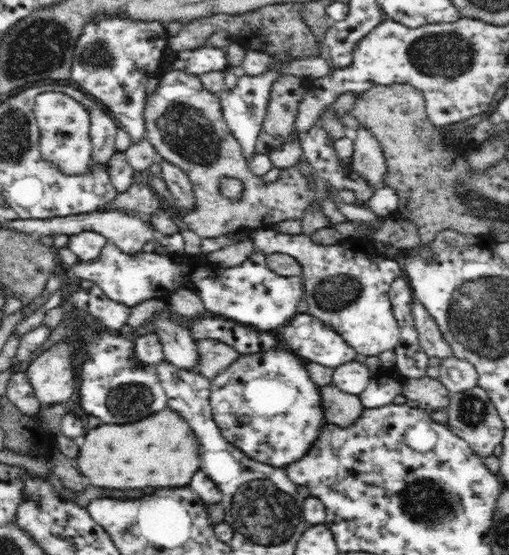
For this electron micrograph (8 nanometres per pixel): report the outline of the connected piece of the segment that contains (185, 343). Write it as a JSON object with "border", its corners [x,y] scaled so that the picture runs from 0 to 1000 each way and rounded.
{"border":[[[318,559],[318,573],[299,573],[303,587],[306,587],[306,604],[314,607],[318,618],[322,649],[338,654],[350,663],[377,668],[385,663],[387,652],[387,613],[381,600],[373,602],[365,591],[358,591],[354,584],[346,584],[330,560]]]}

